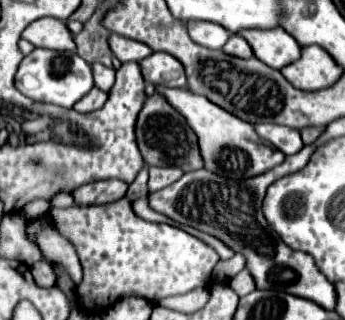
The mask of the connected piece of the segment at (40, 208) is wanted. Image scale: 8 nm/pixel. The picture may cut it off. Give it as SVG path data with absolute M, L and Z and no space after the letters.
M38 198L38 200L28 202L28 204L26 204L26 206L20 210L20 214L22 214L24 218L36 218L36 216L46 214L48 210L50 210L50 202L48 202L48 200Z

